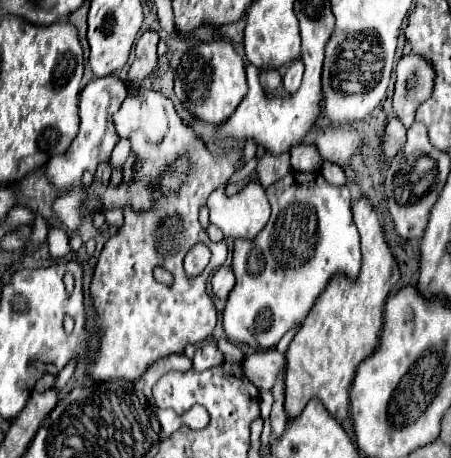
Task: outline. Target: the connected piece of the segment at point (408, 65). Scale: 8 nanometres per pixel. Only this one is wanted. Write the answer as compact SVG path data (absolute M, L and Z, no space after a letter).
M404 55L396 67L396 91L394 91L394 111L396 117L410 127L420 103L424 103L434 89L434 69L420 55Z

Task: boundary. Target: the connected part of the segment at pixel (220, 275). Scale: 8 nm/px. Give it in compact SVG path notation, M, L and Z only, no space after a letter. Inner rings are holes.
M220 267L214 275L212 275L212 291L216 297L220 299L226 299L228 293L232 291L236 283L236 277L234 277L234 271L232 267Z

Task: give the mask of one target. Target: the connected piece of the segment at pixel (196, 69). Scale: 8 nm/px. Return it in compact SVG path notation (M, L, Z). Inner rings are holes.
M202 43L198 47L192 47L192 61L180 61L180 65L176 67L174 91L186 111L196 115L204 123L218 125L236 111L236 107L248 93L246 65L230 43Z

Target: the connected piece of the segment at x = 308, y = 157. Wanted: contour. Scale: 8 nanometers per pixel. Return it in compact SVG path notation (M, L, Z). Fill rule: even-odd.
M314 143L294 147L294 151L290 153L290 159L292 159L290 161L292 169L296 171L318 171L324 165L324 159Z

